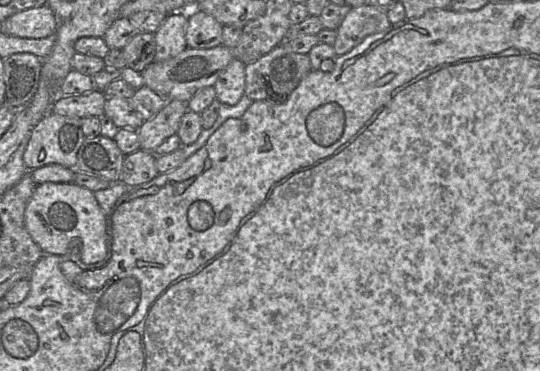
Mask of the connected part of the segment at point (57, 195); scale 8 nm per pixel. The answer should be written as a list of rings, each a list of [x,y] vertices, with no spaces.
[[[75,183],[37,184],[24,212],[25,227],[44,254],[76,256],[84,264],[95,264],[107,256],[106,214],[94,192]]]

